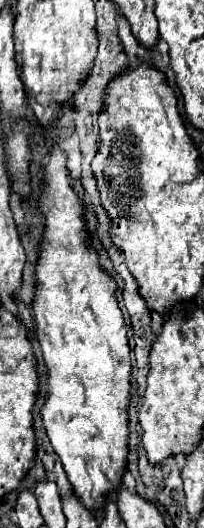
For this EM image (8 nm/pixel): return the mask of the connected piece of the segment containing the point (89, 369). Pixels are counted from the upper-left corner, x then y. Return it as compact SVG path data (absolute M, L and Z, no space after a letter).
M50 149L48 165L44 167L46 183L40 197L40 211L46 217L44 243L40 245L40 261L36 267L36 333L42 345L48 367L48 397L42 407L44 427L52 449L60 457L74 495L88 511L102 511L112 493L122 487L122 477L128 463L128 407L130 407L130 347L122 311L116 303L116 283L98 267L98 253L92 249L86 233L86 207L78 201L70 187L66 153Z

